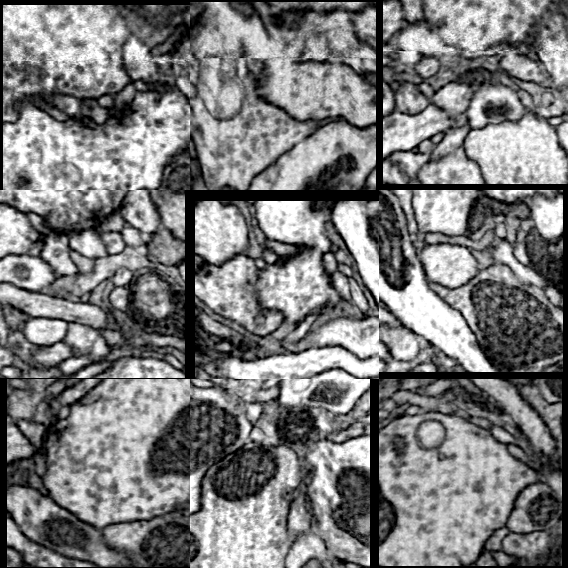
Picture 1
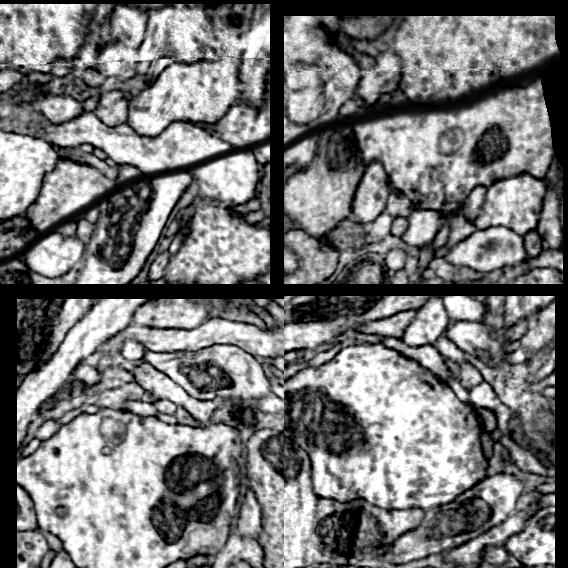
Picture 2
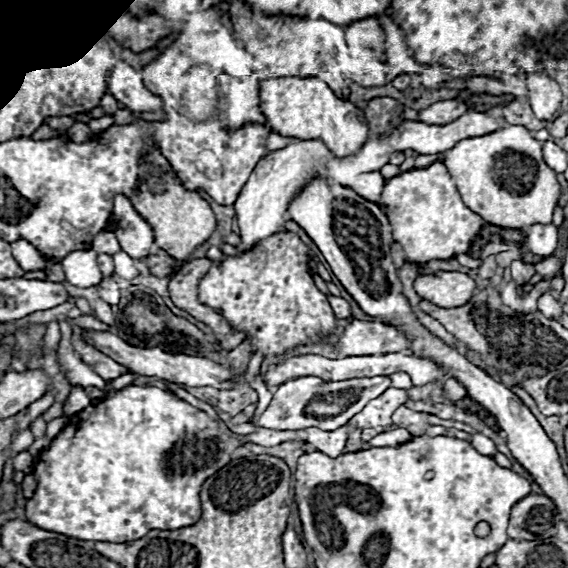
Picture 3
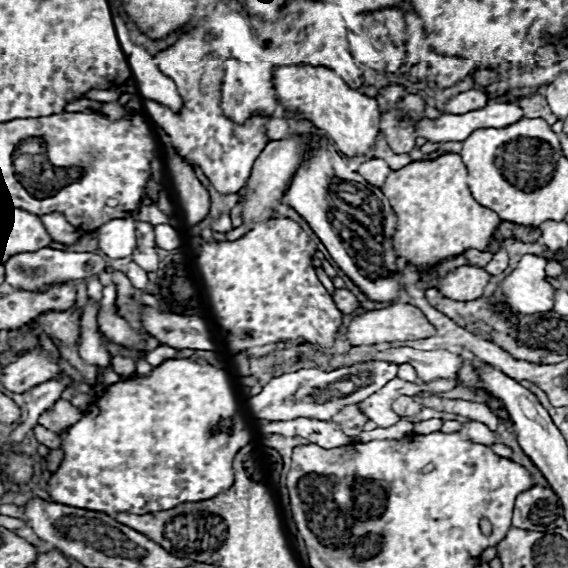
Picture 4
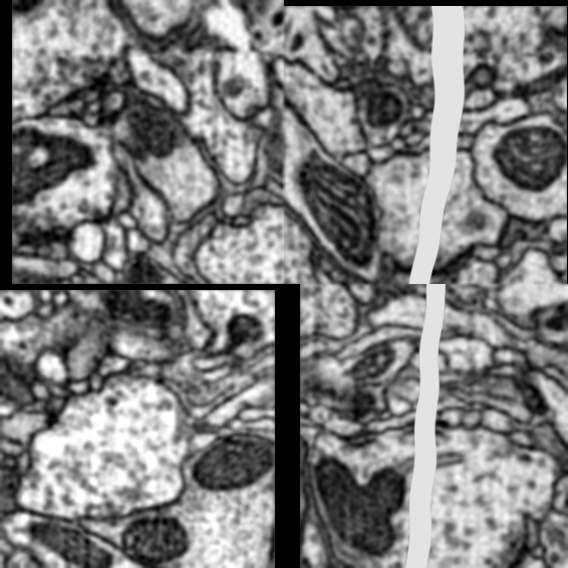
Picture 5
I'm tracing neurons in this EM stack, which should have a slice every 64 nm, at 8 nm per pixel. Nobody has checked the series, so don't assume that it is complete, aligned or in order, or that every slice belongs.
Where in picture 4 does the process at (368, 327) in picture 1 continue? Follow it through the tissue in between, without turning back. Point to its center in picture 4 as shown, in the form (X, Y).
(401, 322)

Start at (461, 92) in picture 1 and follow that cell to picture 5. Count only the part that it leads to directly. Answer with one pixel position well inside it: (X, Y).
(482, 96)

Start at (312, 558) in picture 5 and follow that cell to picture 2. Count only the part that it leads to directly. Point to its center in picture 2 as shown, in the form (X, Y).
(250, 516)

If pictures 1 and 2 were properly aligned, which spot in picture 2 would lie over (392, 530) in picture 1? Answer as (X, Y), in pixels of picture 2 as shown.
(154, 525)

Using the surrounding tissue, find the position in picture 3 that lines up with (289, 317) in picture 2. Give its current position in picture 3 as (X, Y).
(210, 355)

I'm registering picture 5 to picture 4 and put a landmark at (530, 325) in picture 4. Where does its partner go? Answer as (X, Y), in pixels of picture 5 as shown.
(549, 311)

